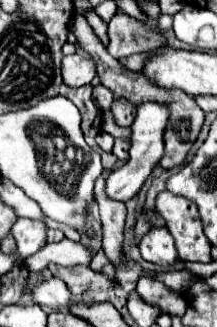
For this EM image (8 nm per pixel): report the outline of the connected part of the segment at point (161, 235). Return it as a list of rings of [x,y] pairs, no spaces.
[[[165,227],[149,229],[139,243],[139,251],[145,261],[155,263],[159,267],[171,267],[179,261],[173,235]]]

